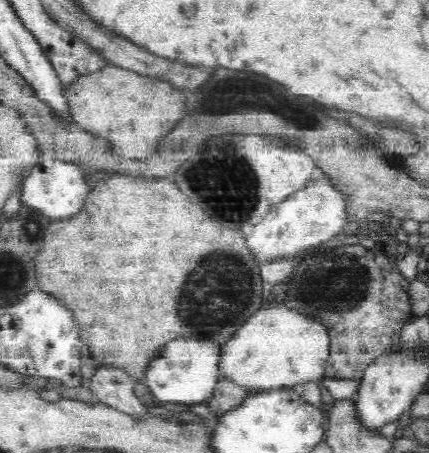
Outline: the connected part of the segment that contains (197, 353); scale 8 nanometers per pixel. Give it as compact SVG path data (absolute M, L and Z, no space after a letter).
M177 338L163 346L161 354L143 372L143 382L155 400L185 403L187 405L205 400L213 394L220 376L220 360L225 341L214 338Z

